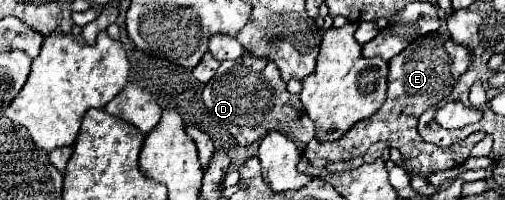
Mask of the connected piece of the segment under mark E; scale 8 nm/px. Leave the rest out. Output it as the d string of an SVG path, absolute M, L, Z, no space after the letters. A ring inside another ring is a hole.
M429 33L415 39L411 45L407 45L407 49L403 49L399 55L395 55L389 61L389 77L387 77L389 93L379 113L375 113L367 121L359 121L359 125L355 125L355 129L345 133L339 141L319 143L317 139L313 139L305 147L305 157L309 161L317 157L323 157L329 161L345 161L355 155L363 155L371 143L383 141L387 147L395 147L401 151L405 161L403 169L407 173L419 173L425 177L431 171L443 171L443 169L461 165L469 157L471 147L479 143L486 134L476 132L451 147L437 147L419 137L417 119L419 119L419 113L423 113L423 109L429 109L431 103L439 103L447 97L447 93L451 93L455 81L467 71L469 65L471 65L471 51L465 45L451 41L447 35Z

